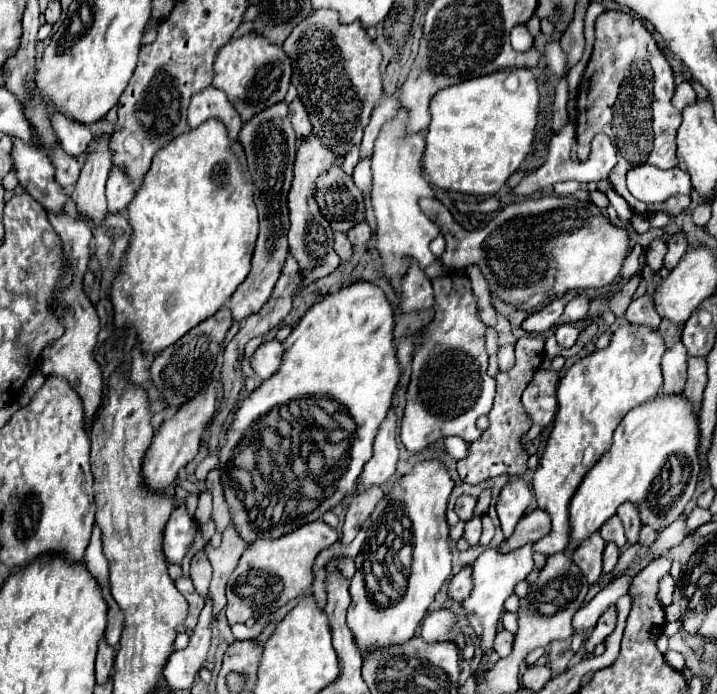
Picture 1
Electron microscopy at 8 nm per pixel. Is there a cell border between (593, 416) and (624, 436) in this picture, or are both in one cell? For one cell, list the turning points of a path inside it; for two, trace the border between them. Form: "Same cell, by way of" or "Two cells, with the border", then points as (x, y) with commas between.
Two cells, with the border (594, 464), (601, 460), (601, 457), (610, 449), (614, 432), (618, 424), (624, 419), (624, 416), (632, 408), (636, 408), (636, 406), (644, 402)

